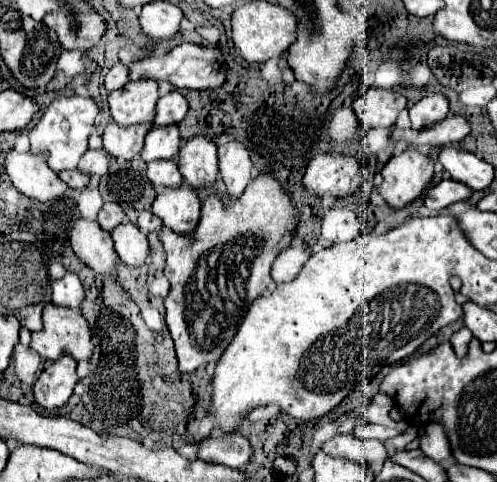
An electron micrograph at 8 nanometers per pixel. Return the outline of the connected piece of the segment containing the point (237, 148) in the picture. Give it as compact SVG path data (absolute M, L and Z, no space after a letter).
M228 142L220 150L220 174L232 198L238 198L252 182L252 162L242 142Z

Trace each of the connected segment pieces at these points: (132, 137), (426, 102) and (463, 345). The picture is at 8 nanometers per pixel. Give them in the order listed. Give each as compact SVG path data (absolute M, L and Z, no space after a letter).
M112 120L112 122L108 122L108 126L104 128L104 134L102 134L104 150L116 158L132 160L134 156L140 154L142 146L144 146L144 136L148 130L152 130L150 122L124 128Z
M440 92L426 94L410 108L412 128L424 128L434 122L440 122L448 114L448 98Z
M462 328L456 334L452 334L450 344L452 344L452 348L454 348L454 352L456 352L458 358L464 358L468 354L468 342L470 340L472 340L472 332L468 328Z

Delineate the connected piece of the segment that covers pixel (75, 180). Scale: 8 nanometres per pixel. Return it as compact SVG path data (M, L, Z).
M78 168L76 170L64 170L64 172L60 172L58 174L70 188L84 188L84 186L88 186L88 182L90 182L90 176L88 174L84 174L84 172L80 172Z

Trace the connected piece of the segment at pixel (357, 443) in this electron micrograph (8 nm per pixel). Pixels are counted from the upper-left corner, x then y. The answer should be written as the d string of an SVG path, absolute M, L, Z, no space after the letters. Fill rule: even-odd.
M336 434L336 440L324 442L322 448L330 456L356 460L364 466L372 466L374 462L388 458L388 452L380 440L362 440L356 434Z

